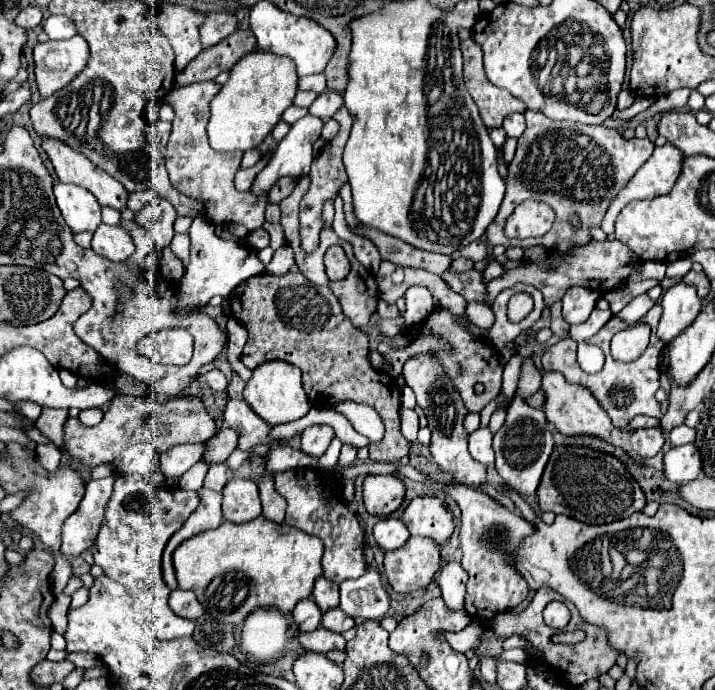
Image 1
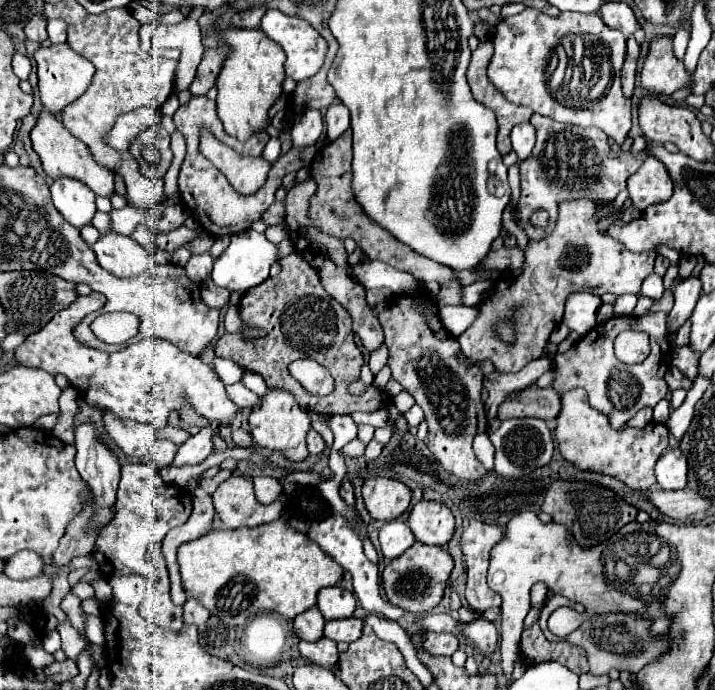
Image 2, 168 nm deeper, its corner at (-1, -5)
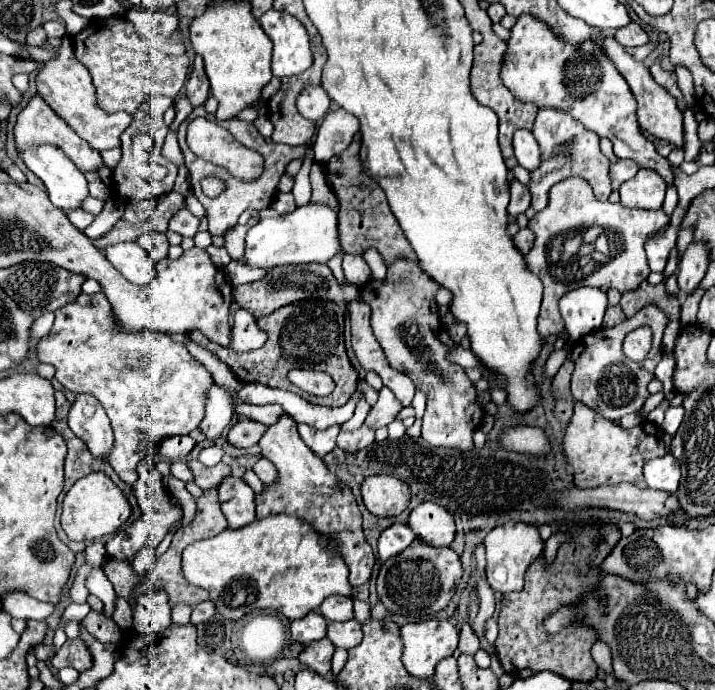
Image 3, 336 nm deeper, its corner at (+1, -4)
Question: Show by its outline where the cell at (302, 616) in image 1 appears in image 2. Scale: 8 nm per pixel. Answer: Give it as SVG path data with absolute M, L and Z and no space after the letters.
M317 607L305 611L303 615L297 615L293 619L293 629L295 635L303 641L317 641L323 637L323 627L325 627L325 619L321 615L321 611Z

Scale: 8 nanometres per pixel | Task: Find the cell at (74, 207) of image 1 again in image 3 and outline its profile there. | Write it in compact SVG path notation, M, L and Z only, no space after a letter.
M35 146L27 152L21 152L23 162L33 174L37 174L53 206L63 212L81 208L83 200L89 196L87 180L83 172L55 146Z

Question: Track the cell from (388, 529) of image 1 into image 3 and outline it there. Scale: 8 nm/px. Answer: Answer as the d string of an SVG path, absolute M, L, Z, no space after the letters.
M401 522L391 524L379 538L379 558L381 558L381 562L387 562L389 558L401 554L413 540L415 540L415 534L407 524L401 524Z

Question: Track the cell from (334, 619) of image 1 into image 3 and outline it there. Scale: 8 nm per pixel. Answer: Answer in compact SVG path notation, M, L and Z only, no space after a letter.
M347 620L347 622L329 622L327 626L327 638L337 646L337 648L353 648L361 642L363 632L361 624L357 620Z

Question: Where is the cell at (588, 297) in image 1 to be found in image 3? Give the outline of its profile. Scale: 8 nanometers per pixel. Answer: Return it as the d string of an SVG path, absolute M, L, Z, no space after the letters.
M577 288L561 298L559 308L565 330L573 340L579 340L601 328L603 314L607 310L607 294L599 288Z

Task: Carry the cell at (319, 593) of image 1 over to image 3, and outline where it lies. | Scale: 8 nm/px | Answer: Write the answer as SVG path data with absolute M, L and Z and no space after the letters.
M329 596L319 606L319 612L329 622L345 622L353 618L353 598L351 596Z

